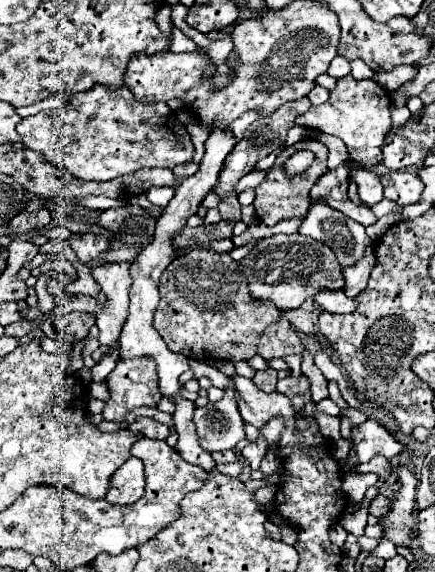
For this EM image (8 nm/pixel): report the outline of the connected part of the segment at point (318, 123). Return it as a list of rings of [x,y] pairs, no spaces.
[[[346,75],[338,79],[336,89],[330,91],[330,99],[326,103],[312,105],[304,115],[298,117],[296,123],[340,137],[346,143],[350,159],[358,167],[374,167],[376,163],[382,161],[382,143],[386,131],[392,129],[390,105],[392,105],[390,93],[384,87],[380,87],[374,79],[358,81],[352,75]]]

